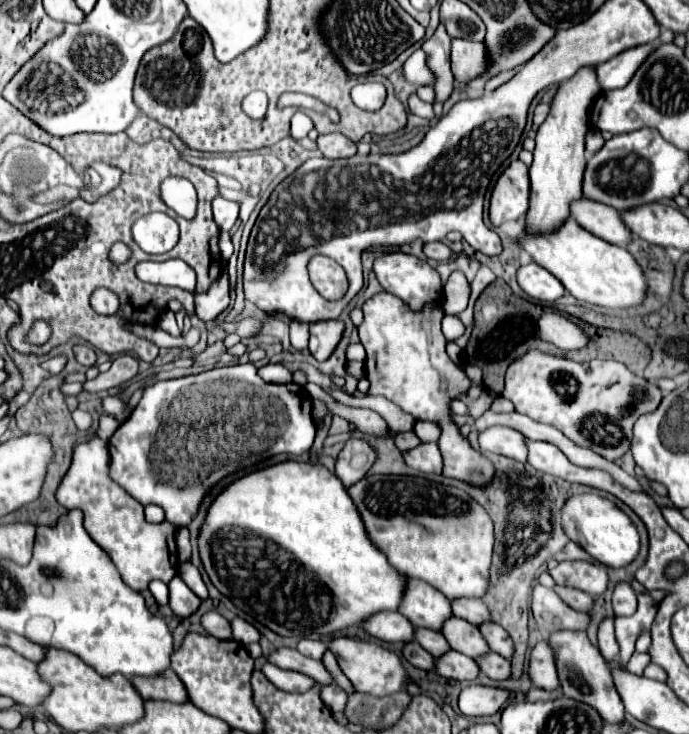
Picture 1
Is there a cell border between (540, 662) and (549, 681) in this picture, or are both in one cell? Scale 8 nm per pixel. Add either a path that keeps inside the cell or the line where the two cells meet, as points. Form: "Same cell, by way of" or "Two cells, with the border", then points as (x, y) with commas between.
Same cell, by way of (548, 672)

